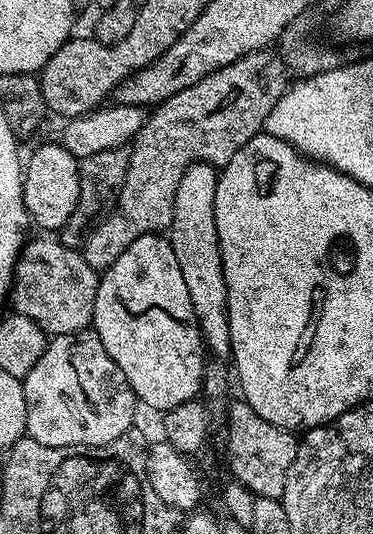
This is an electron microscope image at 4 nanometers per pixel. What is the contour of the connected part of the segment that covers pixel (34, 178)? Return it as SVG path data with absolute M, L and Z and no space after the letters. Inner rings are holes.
M62 143L43 144L31 157L26 157L23 168L23 205L30 223L39 228L58 230L69 222L69 214L77 206L79 193L79 160Z

